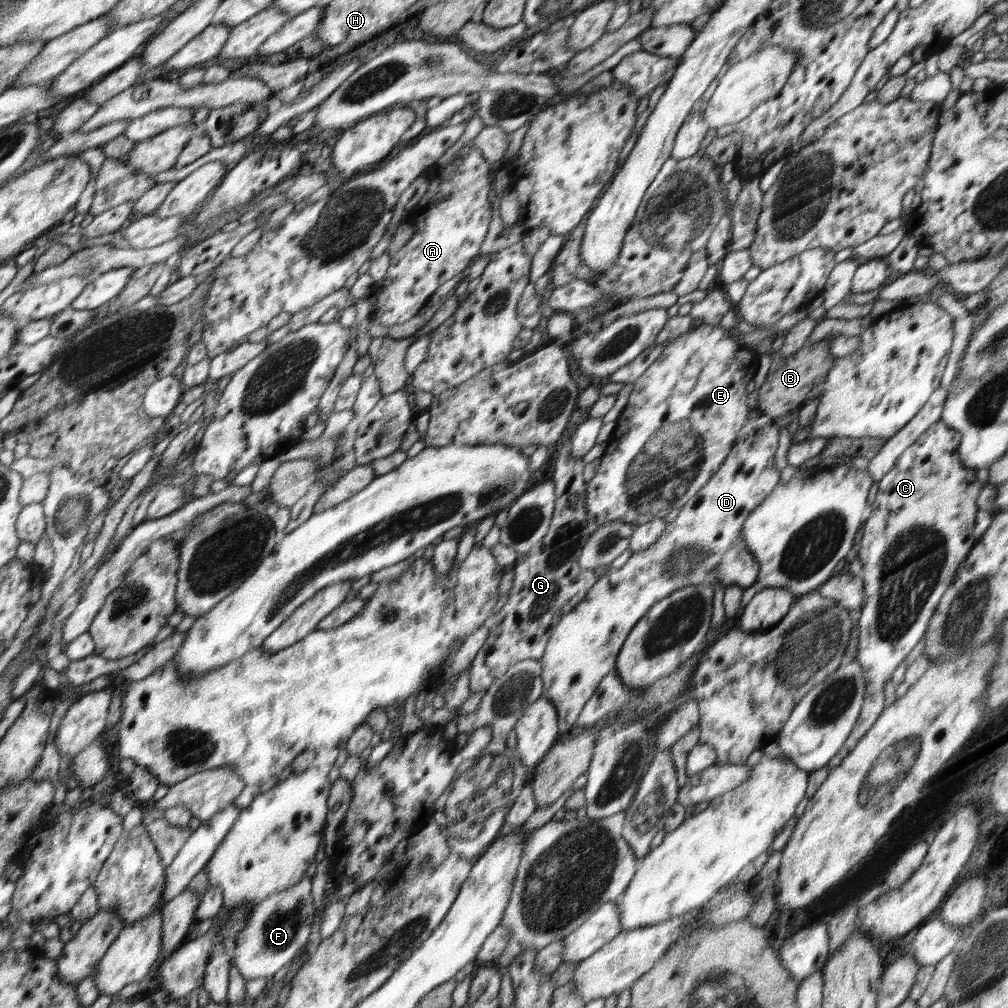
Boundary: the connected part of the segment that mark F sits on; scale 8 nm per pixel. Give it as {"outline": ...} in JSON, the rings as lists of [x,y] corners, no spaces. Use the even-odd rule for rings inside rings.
{"outline":[[[306,875],[296,885],[266,897],[252,908],[248,922],[235,942],[234,953],[234,966],[246,980],[262,977],[271,979],[280,968],[298,956],[296,952],[306,946],[316,914],[310,889],[311,879]]]}

